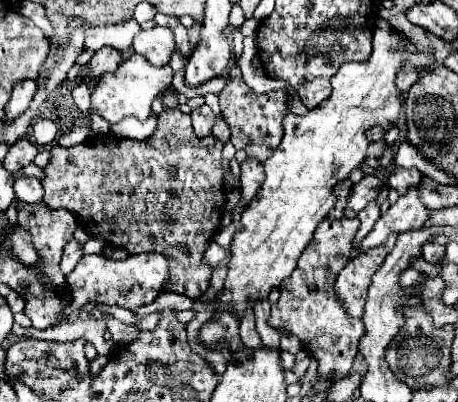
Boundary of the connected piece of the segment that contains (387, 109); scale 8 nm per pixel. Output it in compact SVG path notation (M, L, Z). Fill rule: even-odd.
M379 20L373 30L373 52L367 62L345 62L339 66L337 74L331 78L333 92L327 100L323 100L317 108L309 110L303 116L285 114L283 118L283 140L279 148L273 152L271 158L263 162L265 166L265 180L259 188L259 194L249 204L249 208L243 212L237 234L233 238L231 246L231 262L229 262L229 274L223 286L221 300L223 304L231 304L237 312L233 312L239 320L245 312L247 300L265 298L273 286L279 286L287 274L291 274L297 266L299 254L307 248L307 244L313 238L313 232L317 224L329 214L329 210L337 202L337 194L333 194L335 186L349 178L351 170L361 168L367 158L367 146L371 144L367 132L375 126L383 128L383 134L389 132L397 124L401 106L403 106L403 92L397 88L395 78L403 70L405 64L411 64L419 74L435 64L435 48L431 46L427 52L415 50L409 52L403 36L397 32L397 28L389 20Z

